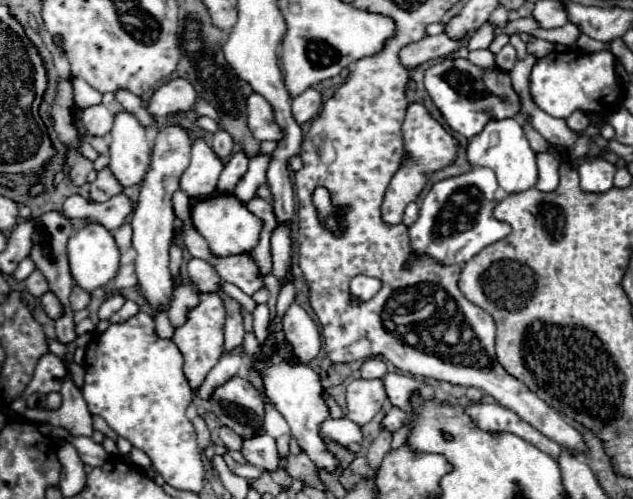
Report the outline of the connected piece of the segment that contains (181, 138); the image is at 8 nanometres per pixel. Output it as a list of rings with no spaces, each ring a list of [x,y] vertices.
[[[166,126],[158,132],[152,166],[144,178],[140,198],[136,202],[134,214],[132,214],[132,228],[134,228],[134,250],[136,250],[136,276],[140,284],[142,296],[148,300],[148,304],[156,312],[168,310],[172,298],[174,298],[174,282],[170,276],[170,242],[174,238],[174,210],[172,210],[172,194],[178,190],[180,174],[190,164],[190,138],[184,128],[180,126]]]

